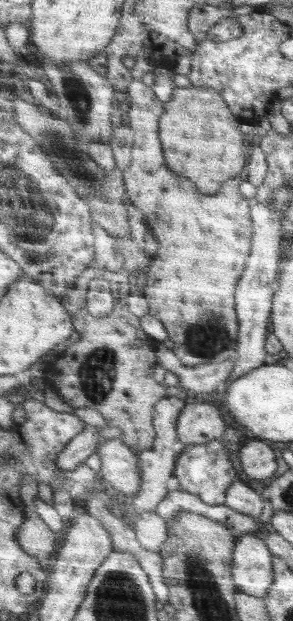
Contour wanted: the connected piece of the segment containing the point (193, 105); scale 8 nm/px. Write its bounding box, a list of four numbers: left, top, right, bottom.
[162,85,249,194]

